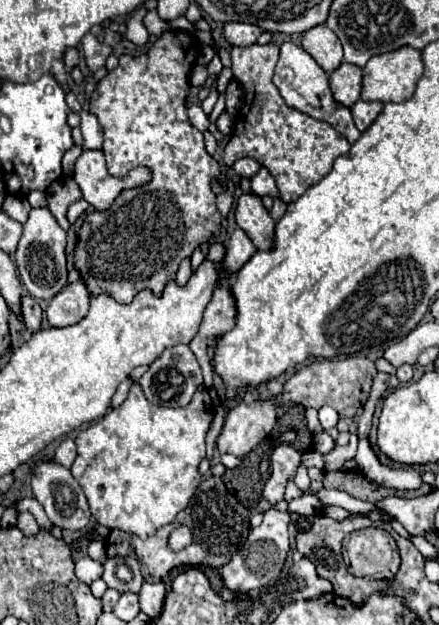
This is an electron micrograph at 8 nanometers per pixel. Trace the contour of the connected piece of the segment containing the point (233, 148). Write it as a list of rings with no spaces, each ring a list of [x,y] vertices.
[[[252,44],[246,48],[232,48],[232,74],[242,84],[244,106],[242,106],[242,132],[234,132],[224,150],[224,162],[228,166],[234,160],[250,156],[270,170],[278,184],[280,198],[296,202],[310,186],[320,182],[330,170],[338,156],[350,150],[350,142],[340,136],[328,122],[320,122],[290,108],[280,96],[272,82],[276,62],[280,58],[280,46],[276,44]]]

